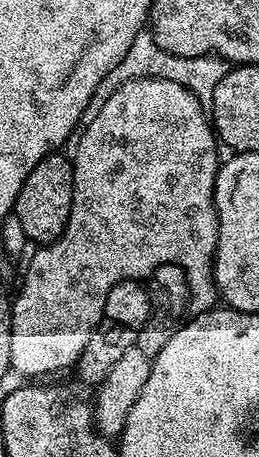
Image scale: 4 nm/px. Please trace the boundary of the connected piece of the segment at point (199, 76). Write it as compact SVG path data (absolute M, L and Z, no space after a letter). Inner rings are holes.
M143 31L135 39L131 51L127 51L127 55L123 55L121 62L105 76L103 83L99 83L99 87L95 87L95 95L91 95L91 103L87 103L87 111L83 111L81 116L81 125L91 123L91 119L95 119L95 115L99 115L99 107L103 107L103 103L107 103L107 99L111 99L111 95L115 95L115 91L119 86L128 81L143 79L144 77L171 79L175 83L187 87L187 91L194 93L201 100L202 105L212 106L215 87L219 87L219 79L223 79L226 71L227 63L221 57L212 55L207 57L171 55L155 43L152 32Z

